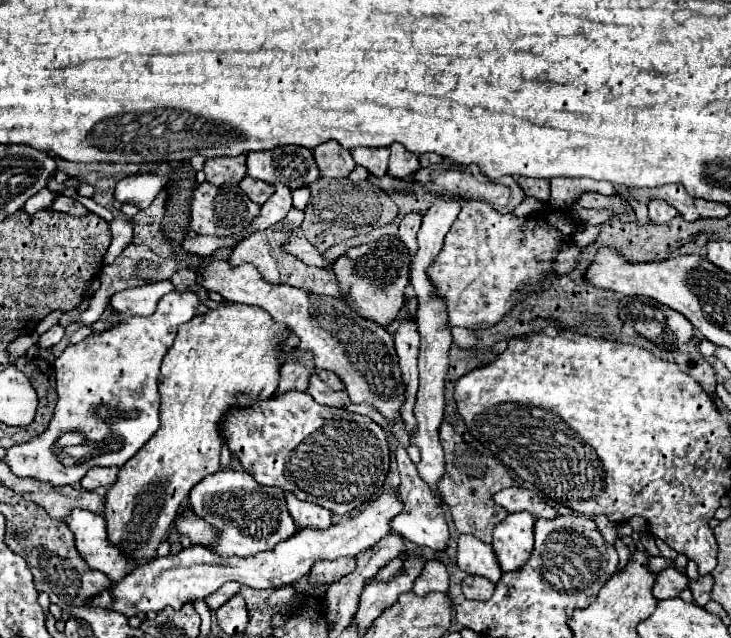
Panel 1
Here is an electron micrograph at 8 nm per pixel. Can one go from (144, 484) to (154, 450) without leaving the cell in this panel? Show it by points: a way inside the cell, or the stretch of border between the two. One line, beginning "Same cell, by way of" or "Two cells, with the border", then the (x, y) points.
Same cell, by way of (148, 475)

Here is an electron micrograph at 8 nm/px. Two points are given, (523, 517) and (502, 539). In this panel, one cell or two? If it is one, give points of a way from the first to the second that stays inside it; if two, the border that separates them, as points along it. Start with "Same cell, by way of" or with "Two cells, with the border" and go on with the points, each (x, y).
Same cell, by way of (512, 529)

